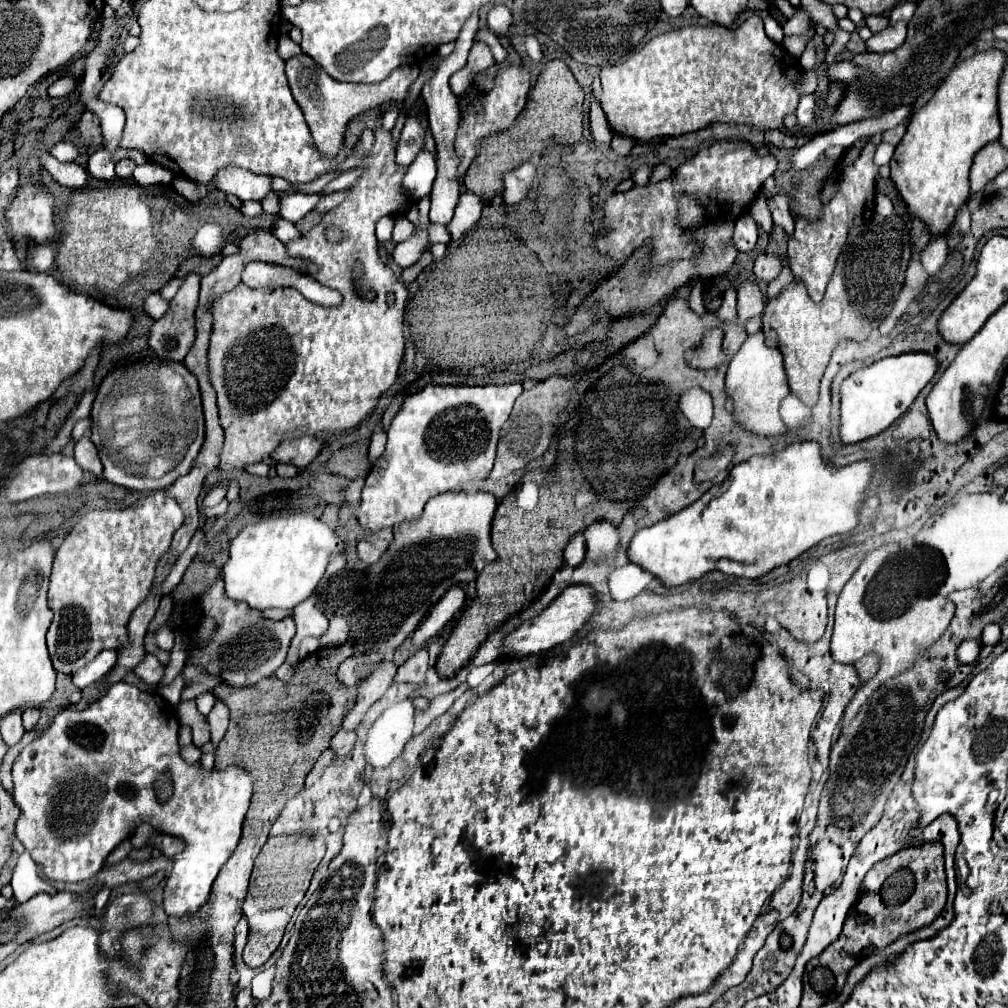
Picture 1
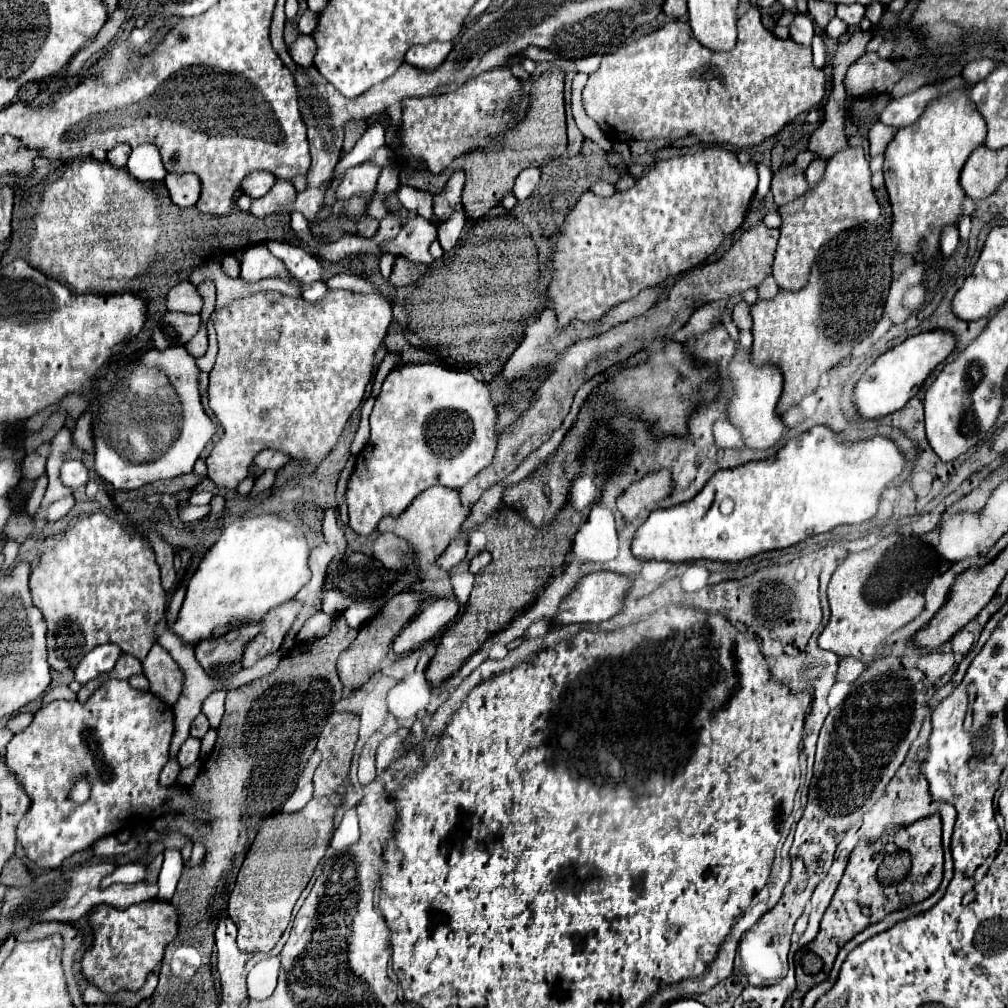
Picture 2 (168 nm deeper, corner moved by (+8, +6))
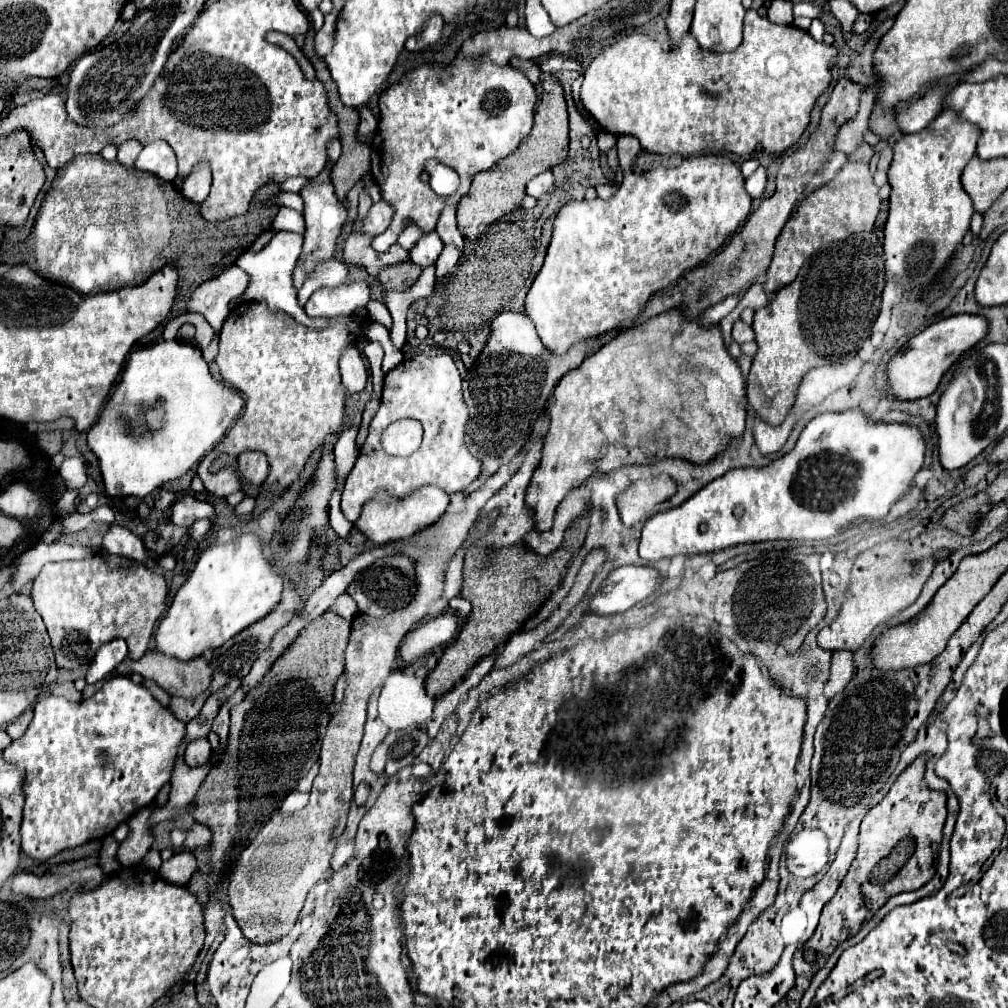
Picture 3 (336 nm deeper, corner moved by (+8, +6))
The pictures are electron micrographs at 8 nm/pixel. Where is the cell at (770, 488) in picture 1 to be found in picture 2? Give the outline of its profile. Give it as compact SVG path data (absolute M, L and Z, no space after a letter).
M813 426L801 436L791 438L775 456L767 460L747 462L731 470L719 470L719 474L713 474L707 486L691 502L657 508L649 514L645 524L635 534L631 546L633 556L641 560L667 562L739 562L761 552L789 548L809 536L829 532L843 524L861 524L871 520L877 514L881 492L907 468L909 460L887 436L873 436L857 442L837 438L839 434L829 426Z

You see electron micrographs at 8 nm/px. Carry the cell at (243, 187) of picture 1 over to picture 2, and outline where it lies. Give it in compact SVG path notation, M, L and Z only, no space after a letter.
M253 172L253 174L249 174L243 180L243 186L241 188L251 198L261 198L261 196L265 196L273 188L275 180L277 178L273 174L269 174L269 172Z

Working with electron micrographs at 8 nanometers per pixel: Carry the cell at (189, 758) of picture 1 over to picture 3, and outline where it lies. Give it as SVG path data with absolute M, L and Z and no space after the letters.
M197 738L187 744L185 748L185 762L189 766L201 766L211 758L211 746L207 738Z

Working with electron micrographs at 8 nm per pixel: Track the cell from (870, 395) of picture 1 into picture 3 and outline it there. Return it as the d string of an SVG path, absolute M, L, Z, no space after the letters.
M959 314L943 318L931 326L927 326L923 332L913 336L887 364L887 386L889 392L901 400L919 400L935 392L939 386L943 374L949 370L949 366L971 346L975 346L987 332L987 322L983 316L971 316L971 314Z

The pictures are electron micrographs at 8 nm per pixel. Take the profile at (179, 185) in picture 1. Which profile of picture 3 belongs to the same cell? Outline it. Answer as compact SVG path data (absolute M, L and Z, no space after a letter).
M207 164L197 166L191 176L187 176L181 184L181 194L195 204L201 204L207 194L209 194L209 186L211 186L211 170Z

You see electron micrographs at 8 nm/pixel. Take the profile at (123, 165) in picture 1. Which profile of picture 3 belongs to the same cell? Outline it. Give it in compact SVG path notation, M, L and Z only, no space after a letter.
M127 140L127 142L119 144L117 146L117 162L123 164L123 166L127 166L127 168L131 168L133 162L135 162L135 158L139 156L141 148L143 146L139 142L135 142L135 140Z

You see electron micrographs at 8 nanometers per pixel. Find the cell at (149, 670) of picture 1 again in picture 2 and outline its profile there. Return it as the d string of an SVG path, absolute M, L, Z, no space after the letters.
M153 644L151 652L143 660L143 672L151 682L155 696L173 706L183 690L185 674L161 644Z

